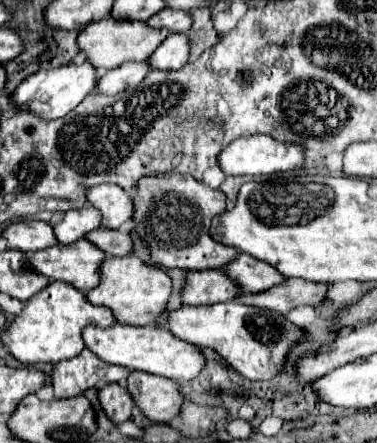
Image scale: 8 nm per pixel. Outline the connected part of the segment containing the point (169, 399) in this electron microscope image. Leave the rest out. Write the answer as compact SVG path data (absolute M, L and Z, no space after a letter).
M130 371L126 391L130 391L134 405L142 411L142 415L154 423L170 423L182 405L178 383L166 377Z

